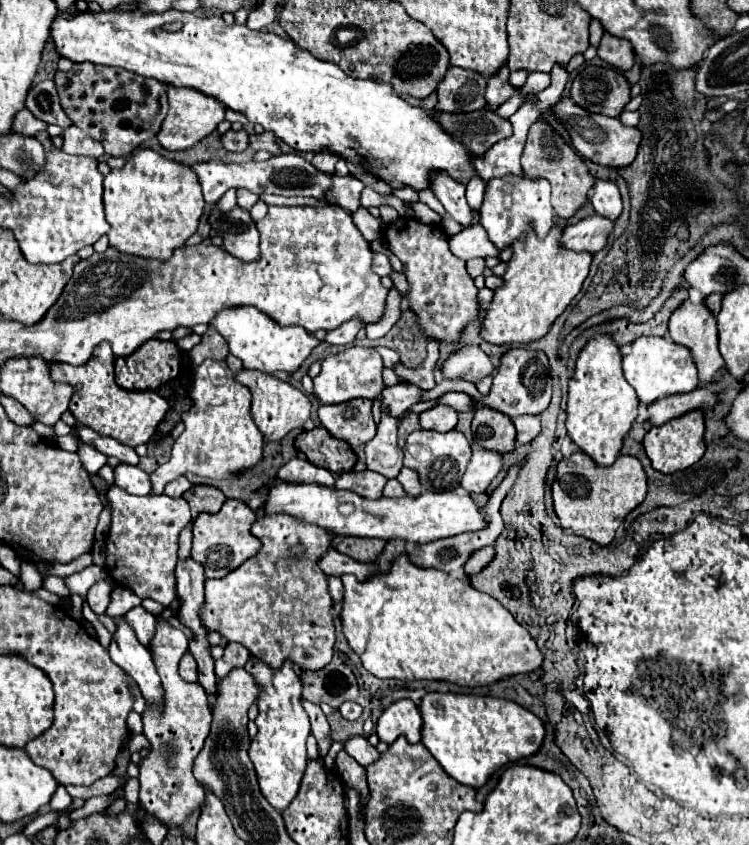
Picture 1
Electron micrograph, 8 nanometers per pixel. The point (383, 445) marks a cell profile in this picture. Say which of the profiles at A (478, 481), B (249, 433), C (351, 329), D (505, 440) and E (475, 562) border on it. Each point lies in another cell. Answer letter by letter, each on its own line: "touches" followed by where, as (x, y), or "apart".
A: apart
B: apart
C: apart
D: apart
E: apart

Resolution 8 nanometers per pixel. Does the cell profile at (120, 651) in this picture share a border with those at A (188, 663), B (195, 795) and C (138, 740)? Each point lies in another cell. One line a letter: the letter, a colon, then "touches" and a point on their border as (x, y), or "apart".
A: apart
B: touches (159, 678)
C: apart

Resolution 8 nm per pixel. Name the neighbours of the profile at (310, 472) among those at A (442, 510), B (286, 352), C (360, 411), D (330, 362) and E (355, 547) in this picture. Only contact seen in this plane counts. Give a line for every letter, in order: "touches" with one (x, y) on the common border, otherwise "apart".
A: touches (304, 482)
B: apart
C: apart
D: apart
E: apart

